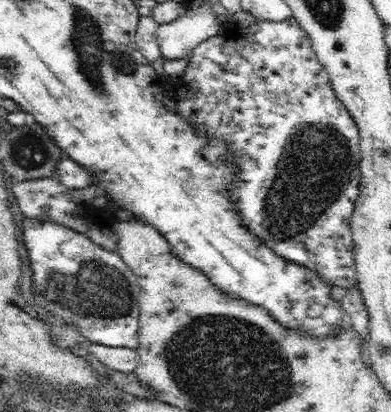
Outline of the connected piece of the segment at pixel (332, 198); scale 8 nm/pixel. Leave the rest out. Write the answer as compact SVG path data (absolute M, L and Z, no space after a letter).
M293 17L291 20L283 22L259 21L253 22L248 28L242 28L237 24L227 26L227 30L222 30L222 34L217 34L200 42L193 52L187 56L188 65L185 72L181 75L179 84L175 86L173 98L177 100L176 113L181 115L192 126L198 128L200 134L206 134L213 140L224 140L232 152L235 167L237 167L237 176L234 181L228 184L229 196L233 202L236 202L236 209L241 217L242 225L251 234L274 250L277 256L282 256L287 262L294 262L301 266L306 266L309 270L317 273L325 282L331 286L341 286L347 290L357 286L357 269L353 256L353 239L350 229L350 220L354 211L357 197L360 190L360 133L358 126L353 120L351 113L345 108L345 105L338 99L335 91L332 89L329 75L324 66L318 61L316 52L312 49L309 36L305 30L297 23Z

